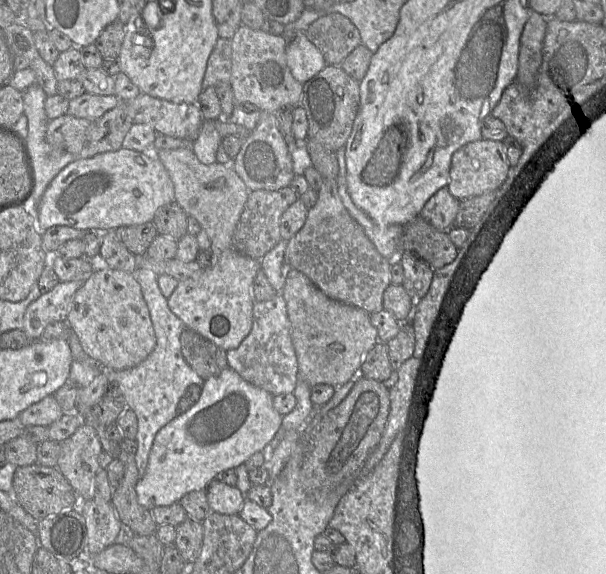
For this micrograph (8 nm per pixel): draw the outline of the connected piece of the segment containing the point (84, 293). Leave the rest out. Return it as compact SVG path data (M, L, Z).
M99 264L93 274L76 291L67 316L67 323L80 341L84 352L101 368L123 370L141 363L153 351L156 335L141 287L130 272Z

